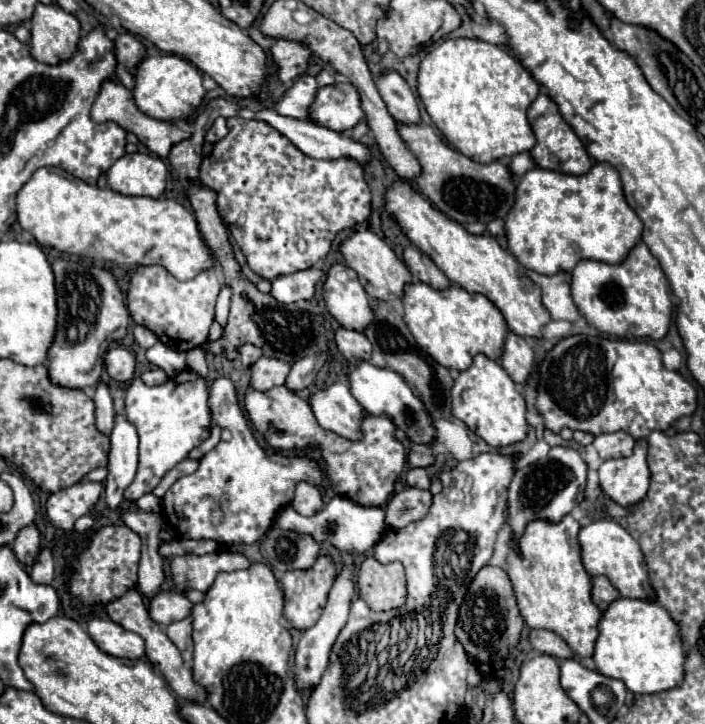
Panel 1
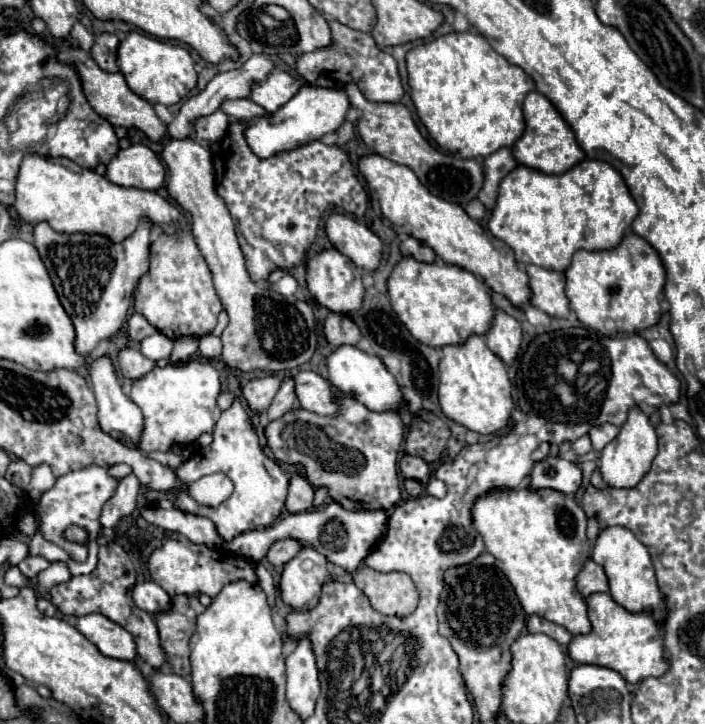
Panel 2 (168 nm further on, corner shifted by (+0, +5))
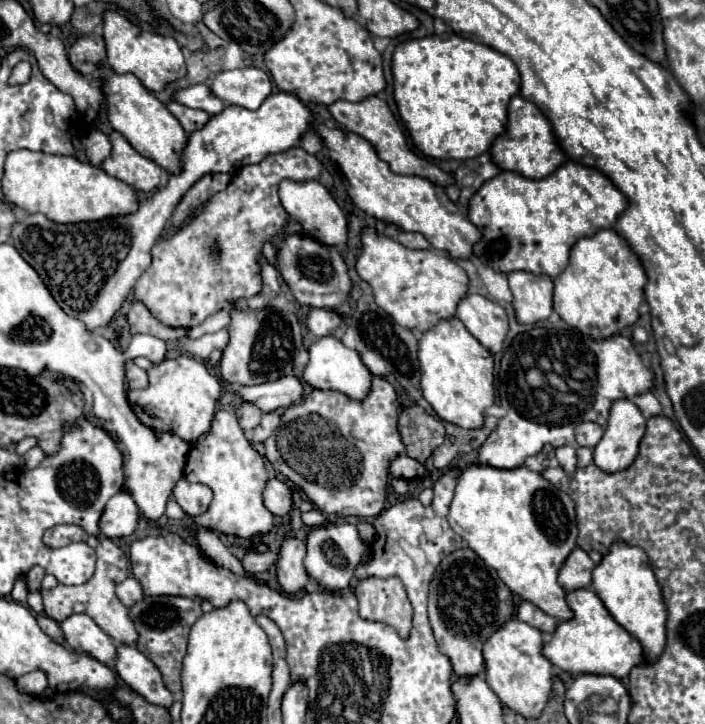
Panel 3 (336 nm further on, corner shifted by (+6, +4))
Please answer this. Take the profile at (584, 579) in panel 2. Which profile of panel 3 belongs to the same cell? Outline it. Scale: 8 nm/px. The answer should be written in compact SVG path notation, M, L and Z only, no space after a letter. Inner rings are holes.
M576 547L566 561L562 563L560 575L558 575L558 583L562 585L564 591L574 591L580 587L590 587L592 585L592 571L594 571L594 563L588 557L588 553L580 547Z

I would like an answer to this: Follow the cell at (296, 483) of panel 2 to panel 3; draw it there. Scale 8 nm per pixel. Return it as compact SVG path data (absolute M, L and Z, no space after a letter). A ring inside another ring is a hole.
M270 479L264 489L264 505L272 515L286 515L292 509L292 491L280 479Z

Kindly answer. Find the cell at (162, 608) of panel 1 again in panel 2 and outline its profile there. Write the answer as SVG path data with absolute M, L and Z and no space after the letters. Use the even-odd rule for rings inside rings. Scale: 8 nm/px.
M142 582L142 584L136 584L134 586L134 592L132 592L132 598L134 598L134 604L150 614L156 614L156 612L168 612L172 608L172 598L168 596L166 590L162 590L158 584L154 582Z

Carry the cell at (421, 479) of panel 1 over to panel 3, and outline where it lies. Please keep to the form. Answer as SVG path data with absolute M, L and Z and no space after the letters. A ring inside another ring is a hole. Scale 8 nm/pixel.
M398 455L390 461L390 473L392 477L400 477L400 479L414 479L424 475L424 465L408 455Z

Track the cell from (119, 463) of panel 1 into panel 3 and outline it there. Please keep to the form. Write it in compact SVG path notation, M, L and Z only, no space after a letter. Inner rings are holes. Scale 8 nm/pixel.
M122 491L112 501L108 501L108 509L100 517L100 531L108 539L114 537L128 537L138 527L138 505L134 503L132 495Z

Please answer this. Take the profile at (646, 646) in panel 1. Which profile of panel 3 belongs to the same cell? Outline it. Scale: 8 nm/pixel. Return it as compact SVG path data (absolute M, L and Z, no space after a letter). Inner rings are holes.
M574 589L566 593L566 603L572 609L574 617L560 621L550 641L544 643L542 655L558 669L570 675L612 675L622 679L630 673L632 667L642 663L642 645L614 621L600 597L592 589Z

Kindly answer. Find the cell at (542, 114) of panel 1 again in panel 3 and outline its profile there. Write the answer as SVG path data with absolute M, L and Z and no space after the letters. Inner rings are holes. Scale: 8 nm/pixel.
M514 95L510 99L506 131L494 139L488 155L496 167L504 171L520 173L522 177L528 177L528 179L548 177L548 173L554 173L566 159L564 151L554 139L552 125L548 125L548 119L544 117L544 113L540 113L540 109L532 101L520 95Z

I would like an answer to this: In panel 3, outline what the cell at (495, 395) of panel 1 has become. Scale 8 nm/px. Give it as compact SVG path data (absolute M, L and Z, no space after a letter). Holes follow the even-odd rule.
M458 317L442 319L432 329L424 331L418 339L418 361L420 361L420 387L424 399L432 405L442 421L456 423L464 429L482 427L484 411L494 403L494 359L490 351L464 327Z

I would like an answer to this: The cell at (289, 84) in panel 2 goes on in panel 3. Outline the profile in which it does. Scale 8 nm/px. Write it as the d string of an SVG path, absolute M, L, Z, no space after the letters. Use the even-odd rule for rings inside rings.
M256 67L220 71L212 83L210 91L214 97L222 99L226 105L240 105L246 109L258 109L272 93L270 75Z

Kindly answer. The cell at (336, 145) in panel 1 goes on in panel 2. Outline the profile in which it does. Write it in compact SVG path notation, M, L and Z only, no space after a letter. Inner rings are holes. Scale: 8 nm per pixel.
M228 100L226 104L222 104L222 110L236 120L254 120L256 116L258 118L270 116L270 112L266 112L262 106L258 106L252 100Z

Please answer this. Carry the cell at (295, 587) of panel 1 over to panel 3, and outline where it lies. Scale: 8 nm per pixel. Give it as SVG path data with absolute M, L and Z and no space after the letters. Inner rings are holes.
M290 537L280 547L280 557L276 561L276 573L278 583L286 593L296 593L304 589L308 583L308 575L304 573L304 555L306 555L306 543Z

